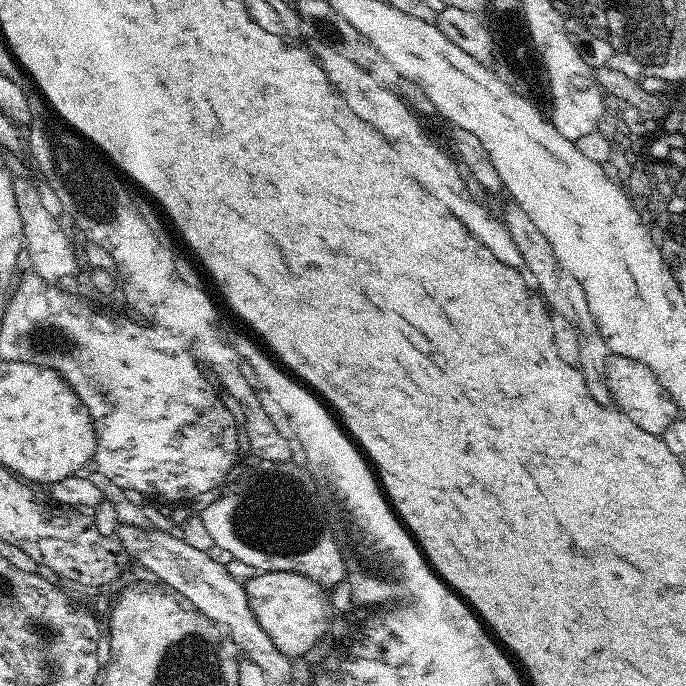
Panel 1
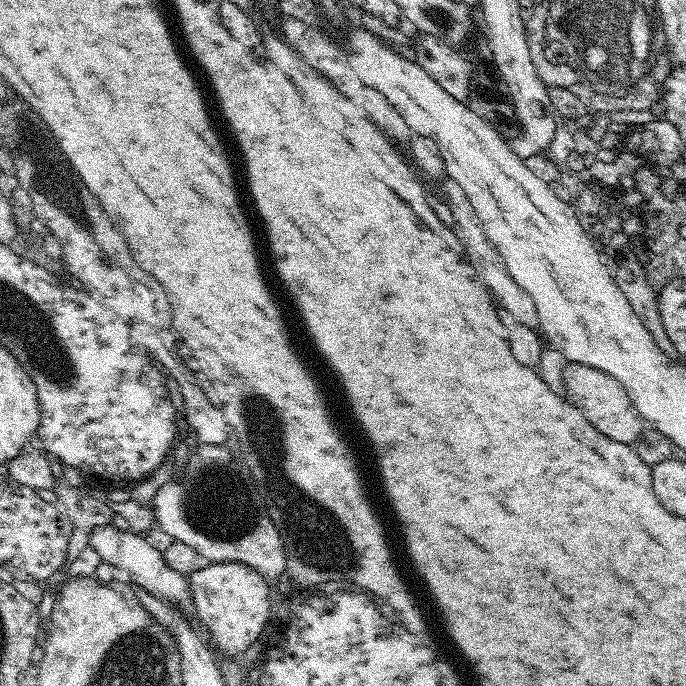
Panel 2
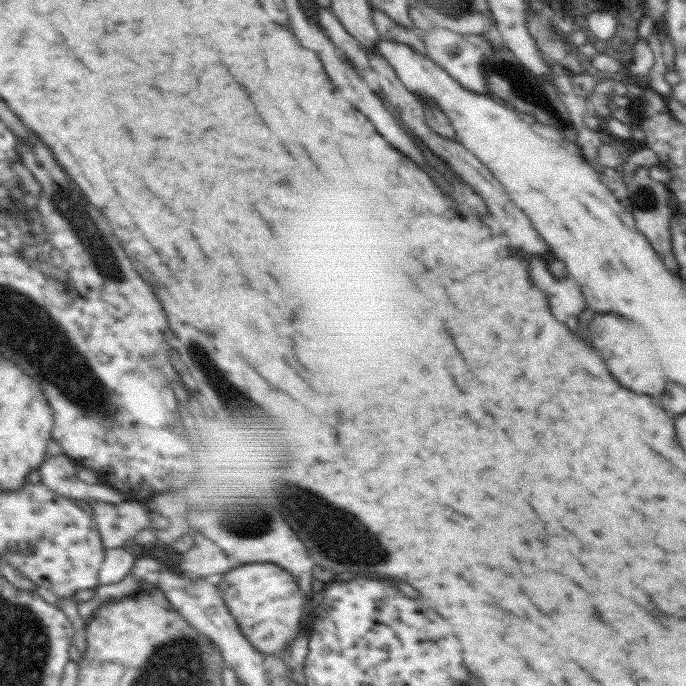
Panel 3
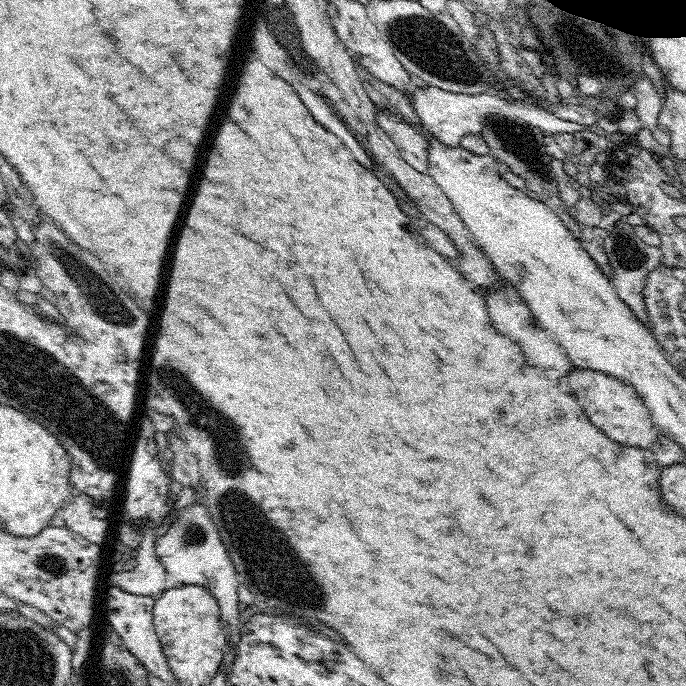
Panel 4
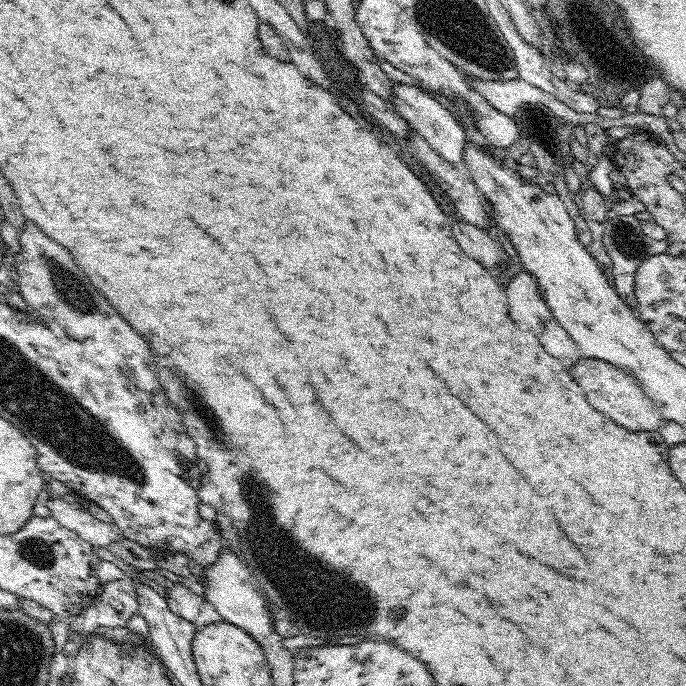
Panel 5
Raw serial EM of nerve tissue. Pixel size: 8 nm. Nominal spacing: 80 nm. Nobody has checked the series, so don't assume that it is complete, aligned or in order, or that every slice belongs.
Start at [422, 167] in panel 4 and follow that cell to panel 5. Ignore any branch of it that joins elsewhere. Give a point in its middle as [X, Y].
[426, 115]

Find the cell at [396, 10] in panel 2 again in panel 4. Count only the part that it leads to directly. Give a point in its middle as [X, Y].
[368, 47]

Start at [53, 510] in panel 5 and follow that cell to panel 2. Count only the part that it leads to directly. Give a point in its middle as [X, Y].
[31, 469]

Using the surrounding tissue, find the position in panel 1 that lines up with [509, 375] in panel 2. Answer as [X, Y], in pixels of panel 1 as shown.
[544, 361]

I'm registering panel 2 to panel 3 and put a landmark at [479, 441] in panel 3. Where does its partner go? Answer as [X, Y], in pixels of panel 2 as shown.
[402, 466]

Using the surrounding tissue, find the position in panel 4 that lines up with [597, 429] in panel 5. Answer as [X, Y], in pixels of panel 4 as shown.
[576, 439]

